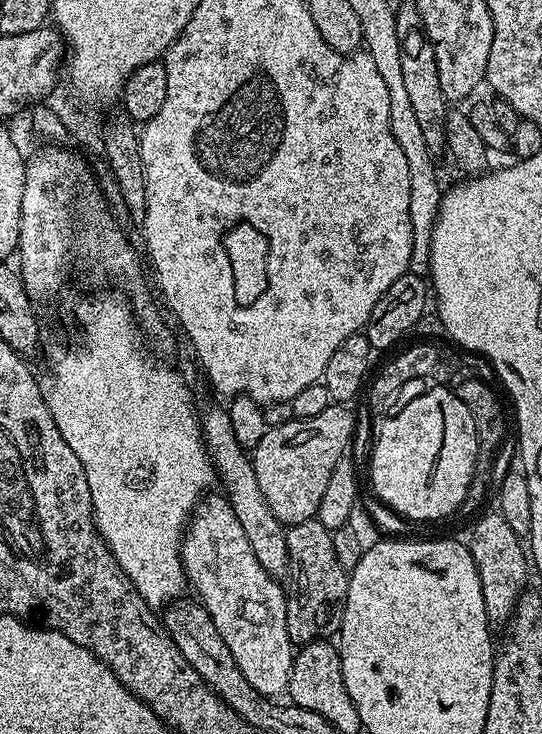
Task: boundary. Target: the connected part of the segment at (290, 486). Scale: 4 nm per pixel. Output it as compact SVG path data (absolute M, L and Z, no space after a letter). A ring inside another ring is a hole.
M333 402L326 410L322 410L322 414L314 414L314 418L293 418L282 426L269 428L262 442L258 442L251 453L254 472L266 505L283 525L291 526L315 517L322 502L322 493L330 483L330 474L334 474L334 466L345 459L354 440L352 431L356 428L356 420L348 408L351 407Z

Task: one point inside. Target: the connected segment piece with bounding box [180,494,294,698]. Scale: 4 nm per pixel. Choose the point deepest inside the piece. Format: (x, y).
(247, 605)

